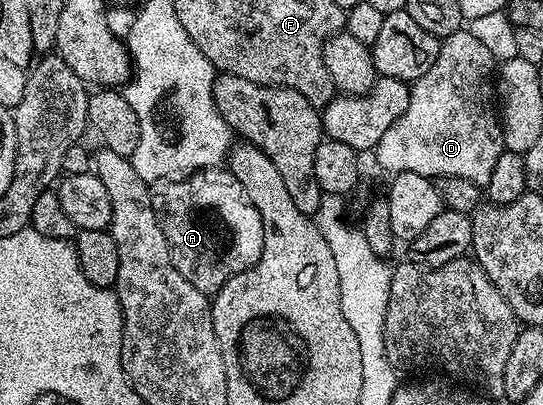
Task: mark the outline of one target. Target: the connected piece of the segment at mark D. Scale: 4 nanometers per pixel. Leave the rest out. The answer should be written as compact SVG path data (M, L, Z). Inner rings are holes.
M466 29L454 31L439 44L437 61L429 65L429 73L410 84L411 96L405 113L389 125L385 137L373 148L373 156L391 175L401 173L421 173L428 177L448 175L465 177L469 181L486 185L497 157L504 150L500 116L497 114L497 99L493 94L493 76L497 71L497 62Z

